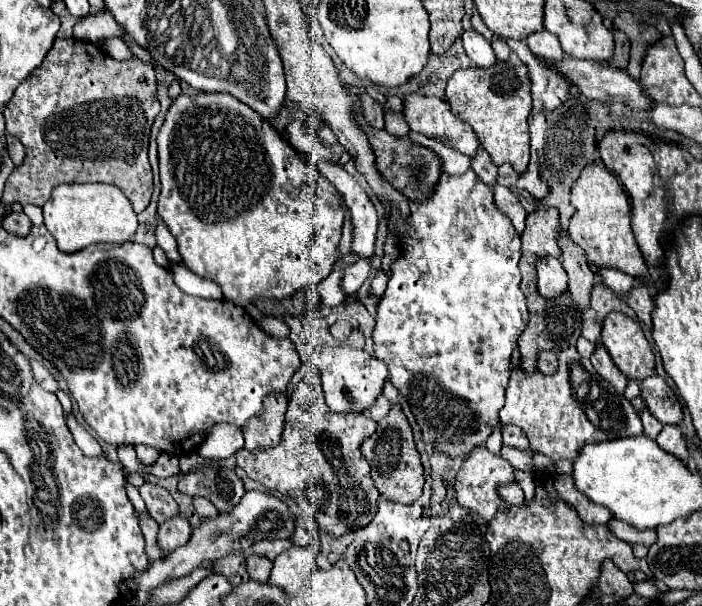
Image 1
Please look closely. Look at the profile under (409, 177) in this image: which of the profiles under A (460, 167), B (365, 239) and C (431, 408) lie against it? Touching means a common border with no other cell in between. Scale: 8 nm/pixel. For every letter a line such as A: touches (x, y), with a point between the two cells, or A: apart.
A: touches (429, 149)
B: apart
C: touches (433, 190)

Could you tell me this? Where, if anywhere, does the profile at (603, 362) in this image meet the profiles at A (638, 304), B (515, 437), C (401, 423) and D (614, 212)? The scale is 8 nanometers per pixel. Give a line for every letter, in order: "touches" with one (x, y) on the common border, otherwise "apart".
A: apart
B: apart
C: apart
D: apart

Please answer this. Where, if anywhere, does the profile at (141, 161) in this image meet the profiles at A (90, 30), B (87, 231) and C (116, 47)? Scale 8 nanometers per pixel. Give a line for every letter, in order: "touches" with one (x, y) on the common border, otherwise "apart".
A: touches (84, 40)
B: touches (93, 182)
C: touches (115, 58)

